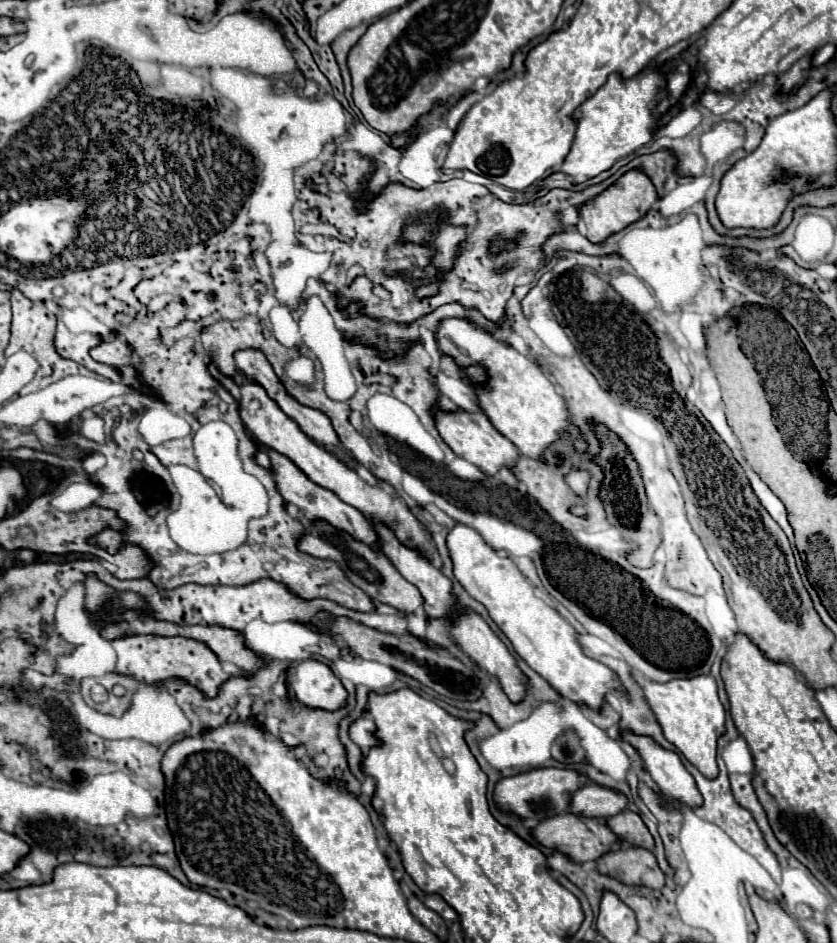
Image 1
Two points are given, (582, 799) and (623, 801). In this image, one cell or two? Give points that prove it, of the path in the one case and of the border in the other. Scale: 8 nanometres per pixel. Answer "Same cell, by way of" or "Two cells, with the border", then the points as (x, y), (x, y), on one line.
Same cell, by way of (584, 795)

